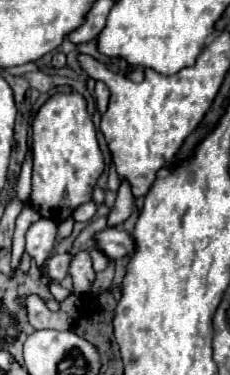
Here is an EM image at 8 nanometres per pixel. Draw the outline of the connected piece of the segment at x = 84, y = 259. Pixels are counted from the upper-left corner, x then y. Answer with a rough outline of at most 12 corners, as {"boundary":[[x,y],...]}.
{"boundary":[[89,251],[73,255],[69,273],[75,295],[91,291],[95,271]]}

